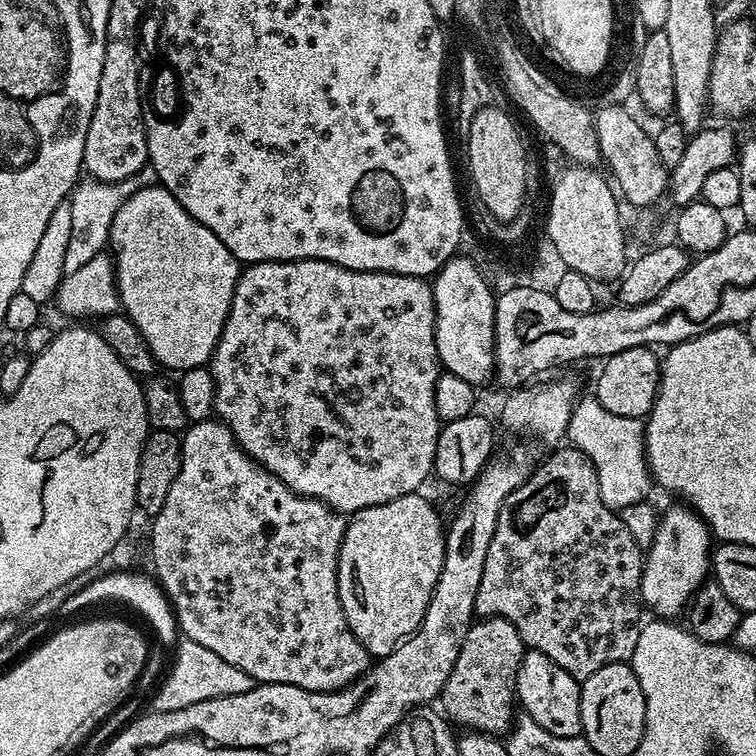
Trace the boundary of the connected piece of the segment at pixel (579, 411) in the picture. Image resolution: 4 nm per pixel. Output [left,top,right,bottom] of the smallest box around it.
[567,396,654,512]

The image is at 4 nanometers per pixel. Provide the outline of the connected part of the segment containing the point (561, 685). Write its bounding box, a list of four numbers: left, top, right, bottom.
[514,651,581,738]

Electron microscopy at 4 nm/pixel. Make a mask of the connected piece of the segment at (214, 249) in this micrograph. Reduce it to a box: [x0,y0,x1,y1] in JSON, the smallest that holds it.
[108,186,242,374]

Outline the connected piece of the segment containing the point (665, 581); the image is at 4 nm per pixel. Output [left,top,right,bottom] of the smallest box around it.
[640,505,711,618]

